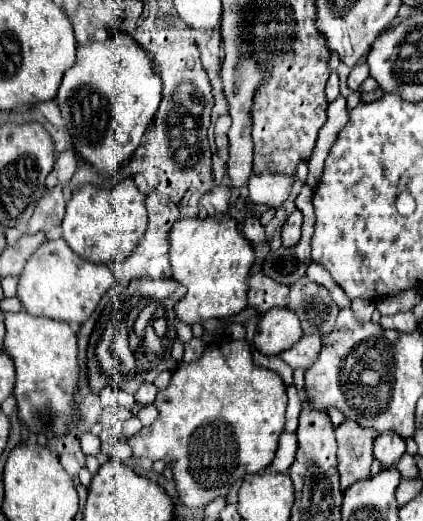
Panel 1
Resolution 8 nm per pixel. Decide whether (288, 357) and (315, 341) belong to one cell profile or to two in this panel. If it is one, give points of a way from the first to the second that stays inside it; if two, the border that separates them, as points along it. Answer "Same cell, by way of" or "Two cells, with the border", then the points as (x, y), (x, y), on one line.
Same cell, by way of (307, 360)

